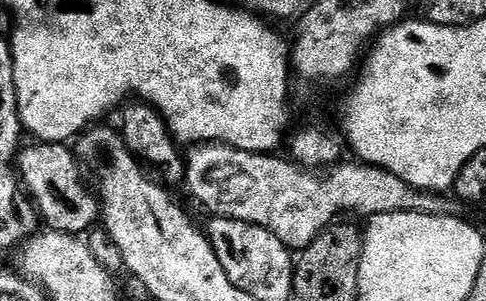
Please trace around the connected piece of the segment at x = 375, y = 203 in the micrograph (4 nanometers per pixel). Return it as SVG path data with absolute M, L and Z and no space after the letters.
M201 143L191 147L185 155L185 187L210 212L213 217L243 220L244 223L256 224L268 228L291 251L300 252L320 232L331 225L345 210L355 210L358 214L373 216L376 214L450 214L452 208L445 202L445 197L434 192L417 190L408 185L400 176L379 166L367 166L350 160L347 166L335 165L325 171L326 178L317 178L317 173L287 160L285 157L274 158L273 153L252 154L226 143Z

